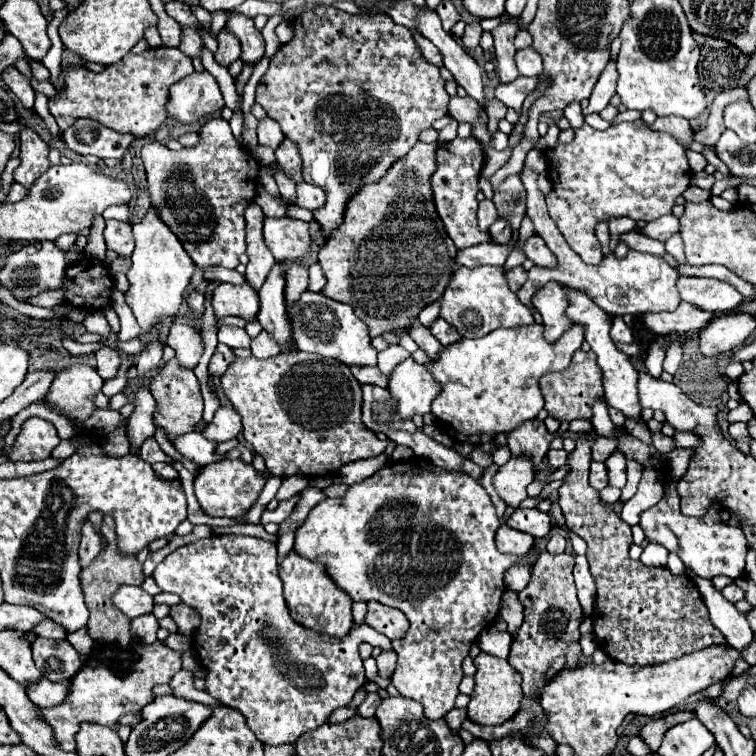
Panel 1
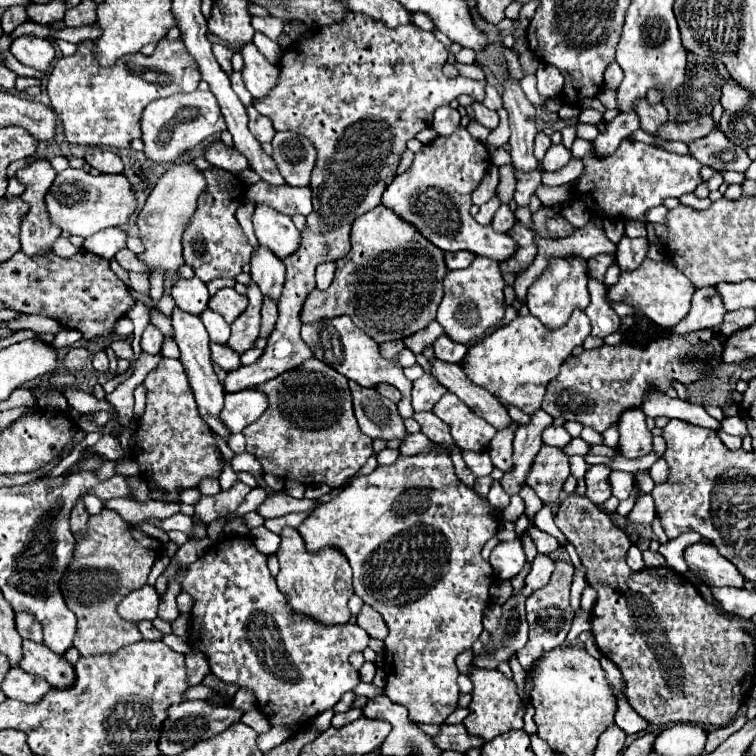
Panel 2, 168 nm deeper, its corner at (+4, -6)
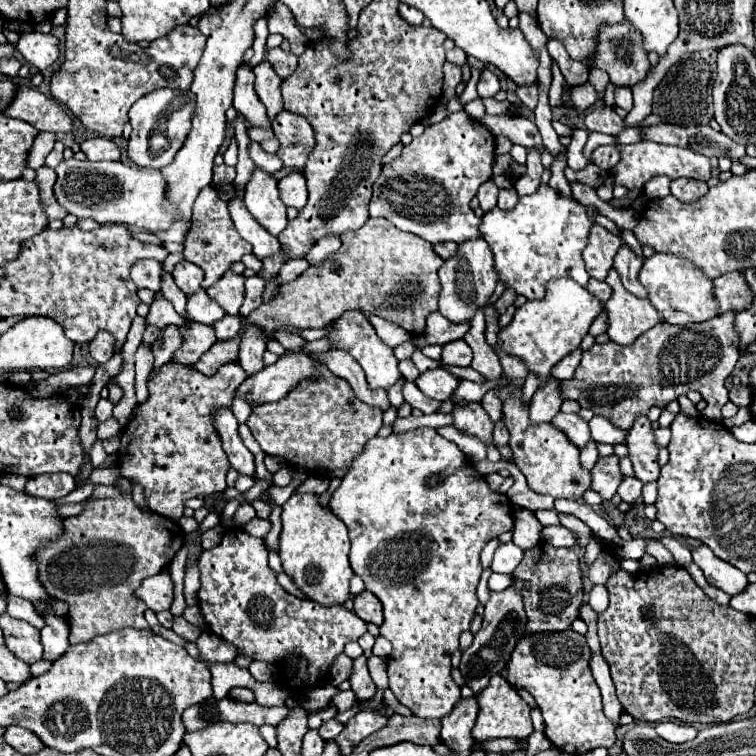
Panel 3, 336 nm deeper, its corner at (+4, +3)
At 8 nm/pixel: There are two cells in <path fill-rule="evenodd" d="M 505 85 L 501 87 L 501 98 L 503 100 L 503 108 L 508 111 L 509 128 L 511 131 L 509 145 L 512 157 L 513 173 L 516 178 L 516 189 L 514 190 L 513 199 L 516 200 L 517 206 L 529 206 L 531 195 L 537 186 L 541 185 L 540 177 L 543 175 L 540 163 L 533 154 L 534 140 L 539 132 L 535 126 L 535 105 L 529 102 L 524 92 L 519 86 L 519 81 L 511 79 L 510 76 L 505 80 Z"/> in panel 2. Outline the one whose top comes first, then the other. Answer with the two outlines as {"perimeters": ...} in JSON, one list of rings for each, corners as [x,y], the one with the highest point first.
{"perimeters":[[[[505,80],[501,87],[503,108],[508,111],[509,128],[511,131],[509,145],[513,167],[519,171],[528,172],[540,167],[533,154],[534,140],[539,132],[535,126],[535,105],[529,102],[519,86],[519,81]]],[[[513,167],[513,173],[516,178],[516,189],[514,190],[513,199],[516,200],[517,206],[529,206],[531,195],[537,186],[541,185],[540,177],[543,175],[541,167],[528,172],[519,171]]]]}

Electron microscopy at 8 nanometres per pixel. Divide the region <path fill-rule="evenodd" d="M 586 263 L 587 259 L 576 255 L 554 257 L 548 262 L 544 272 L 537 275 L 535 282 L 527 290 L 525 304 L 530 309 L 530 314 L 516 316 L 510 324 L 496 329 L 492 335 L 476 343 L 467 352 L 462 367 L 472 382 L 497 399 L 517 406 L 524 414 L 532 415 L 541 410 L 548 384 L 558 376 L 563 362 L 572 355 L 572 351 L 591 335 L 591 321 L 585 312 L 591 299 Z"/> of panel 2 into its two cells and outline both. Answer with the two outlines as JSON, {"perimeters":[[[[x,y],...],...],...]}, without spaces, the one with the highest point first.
{"perimeters":[[[[576,255],[554,257],[546,265],[544,272],[537,275],[535,282],[528,288],[525,304],[530,309],[530,314],[538,318],[543,326],[558,329],[566,324],[575,309],[585,311],[590,305],[586,263],[587,259]]],[[[575,309],[564,326],[549,329],[528,314],[516,316],[506,326],[476,343],[465,356],[462,367],[472,382],[506,403],[532,415],[543,406],[548,384],[558,376],[563,362],[591,335],[591,321],[586,312]]]]}

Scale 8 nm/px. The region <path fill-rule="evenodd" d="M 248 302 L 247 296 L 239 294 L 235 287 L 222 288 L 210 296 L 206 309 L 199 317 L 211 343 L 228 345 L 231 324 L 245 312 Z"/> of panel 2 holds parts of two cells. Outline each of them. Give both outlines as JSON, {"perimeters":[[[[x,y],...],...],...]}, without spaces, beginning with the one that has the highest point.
{"perimeters":[[[[227,287],[211,295],[207,307],[220,314],[231,325],[242,312],[245,312],[248,302],[247,296],[239,294],[235,287]]],[[[206,307],[199,314],[199,317],[205,329],[208,331],[211,343],[228,345],[228,339],[231,336],[231,325],[220,314]]]]}

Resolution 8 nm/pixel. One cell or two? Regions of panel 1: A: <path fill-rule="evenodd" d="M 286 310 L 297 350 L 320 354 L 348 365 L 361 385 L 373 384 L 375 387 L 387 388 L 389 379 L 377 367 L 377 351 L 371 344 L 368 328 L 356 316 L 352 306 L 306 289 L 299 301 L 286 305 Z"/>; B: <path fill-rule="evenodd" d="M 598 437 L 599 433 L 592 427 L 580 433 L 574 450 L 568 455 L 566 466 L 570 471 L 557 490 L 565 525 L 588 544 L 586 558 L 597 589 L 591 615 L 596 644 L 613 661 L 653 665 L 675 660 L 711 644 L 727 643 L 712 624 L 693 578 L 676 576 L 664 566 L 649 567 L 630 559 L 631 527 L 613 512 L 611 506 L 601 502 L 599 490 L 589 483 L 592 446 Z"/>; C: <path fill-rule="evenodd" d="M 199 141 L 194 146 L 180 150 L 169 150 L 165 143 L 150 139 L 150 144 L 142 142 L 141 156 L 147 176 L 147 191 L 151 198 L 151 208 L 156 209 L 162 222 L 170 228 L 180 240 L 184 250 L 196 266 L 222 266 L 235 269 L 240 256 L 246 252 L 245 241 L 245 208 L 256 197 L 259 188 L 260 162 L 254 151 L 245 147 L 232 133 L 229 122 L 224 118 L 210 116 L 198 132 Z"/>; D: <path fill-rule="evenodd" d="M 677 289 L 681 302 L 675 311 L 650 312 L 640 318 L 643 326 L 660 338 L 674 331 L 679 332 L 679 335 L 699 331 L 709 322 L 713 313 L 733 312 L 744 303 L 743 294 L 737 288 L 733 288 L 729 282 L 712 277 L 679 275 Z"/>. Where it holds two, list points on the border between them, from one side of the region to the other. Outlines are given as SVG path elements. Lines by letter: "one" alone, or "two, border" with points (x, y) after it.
A: two, border (348, 366), (350, 364), (376, 366)
B: one
C: one
D: two, border (681, 301), (691, 303), (699, 309), (713, 312)

